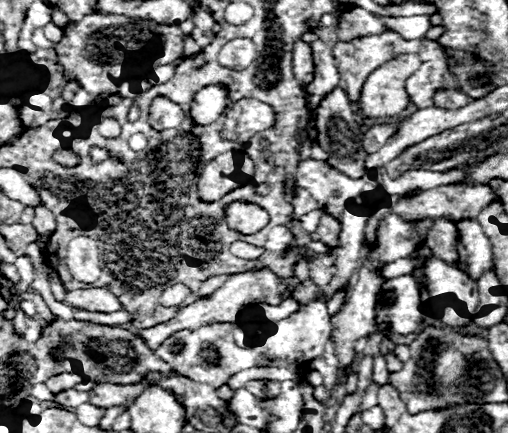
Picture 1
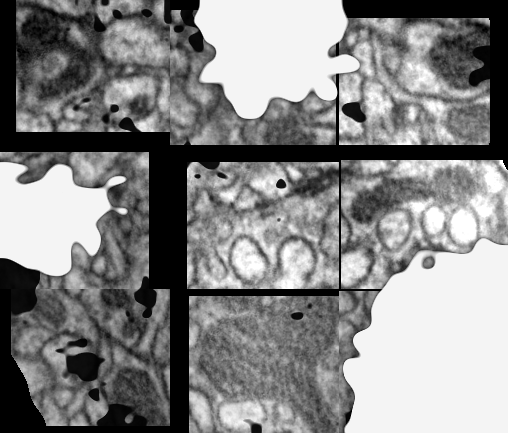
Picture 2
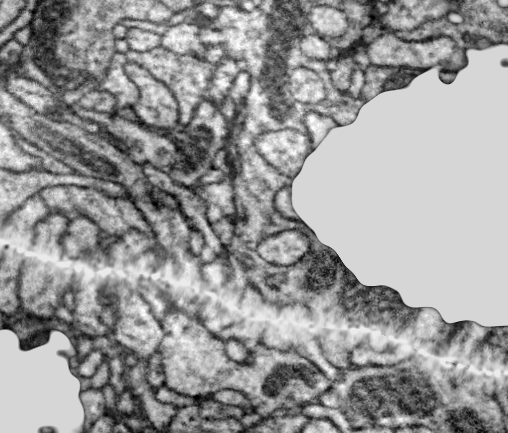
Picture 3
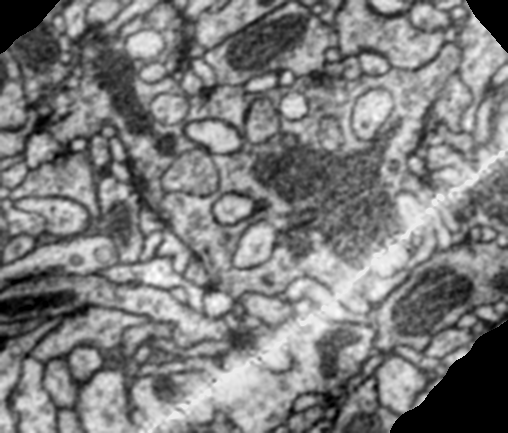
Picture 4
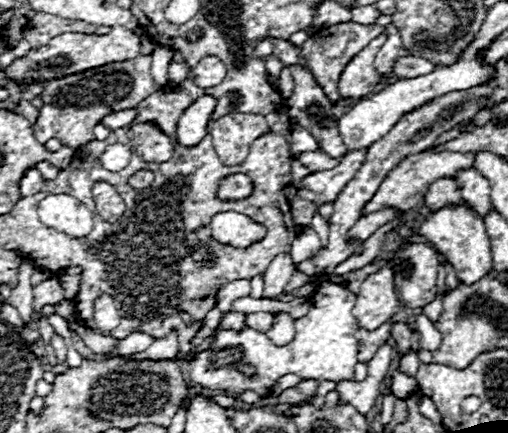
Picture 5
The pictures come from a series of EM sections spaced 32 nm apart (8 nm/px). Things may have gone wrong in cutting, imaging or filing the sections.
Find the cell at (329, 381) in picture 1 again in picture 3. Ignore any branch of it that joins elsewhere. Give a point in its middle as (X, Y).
(155, 379)

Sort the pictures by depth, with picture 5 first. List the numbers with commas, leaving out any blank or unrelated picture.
5, 4, 3, 2, 1

